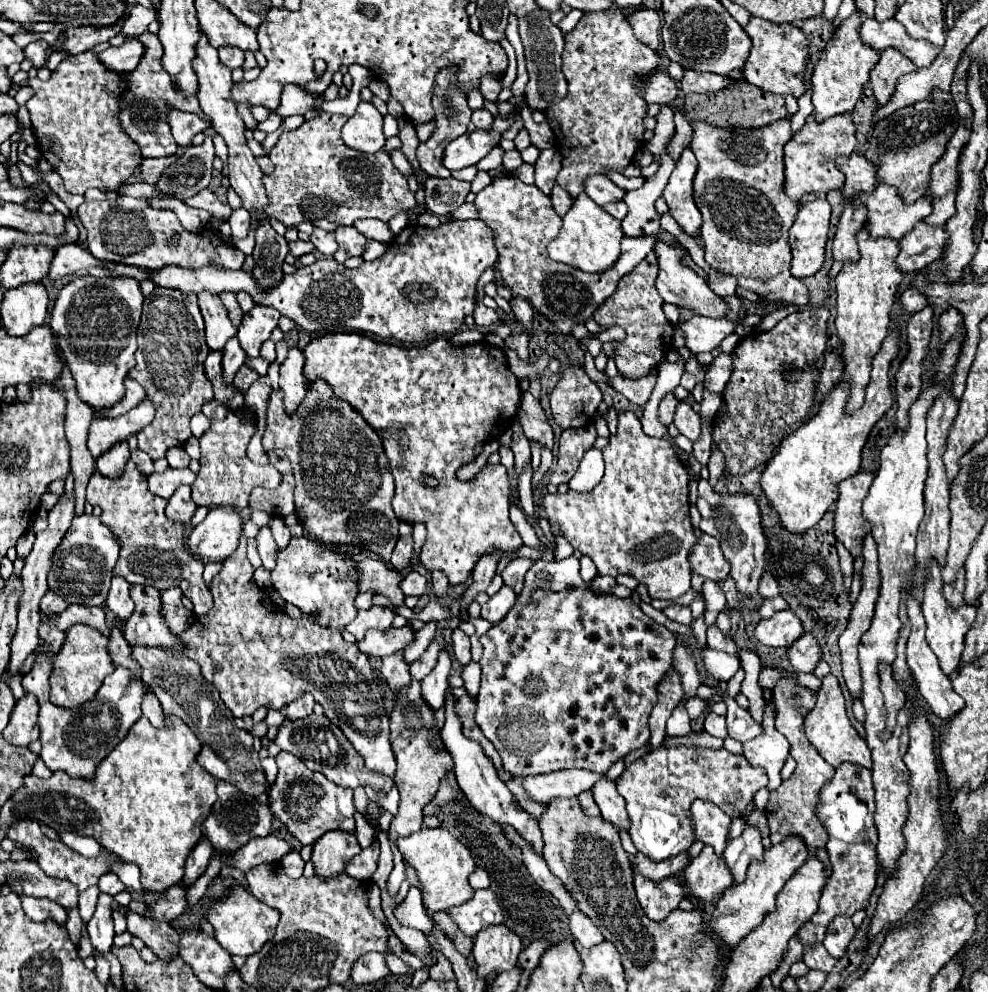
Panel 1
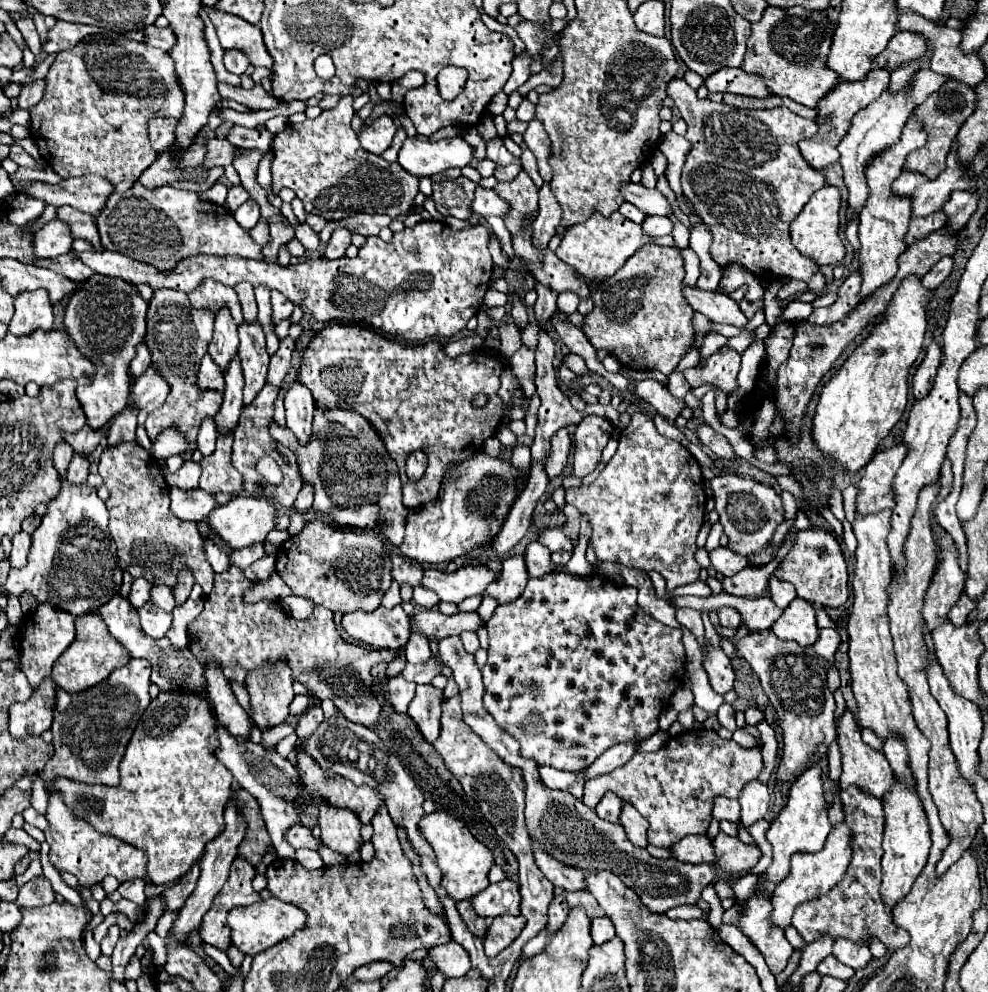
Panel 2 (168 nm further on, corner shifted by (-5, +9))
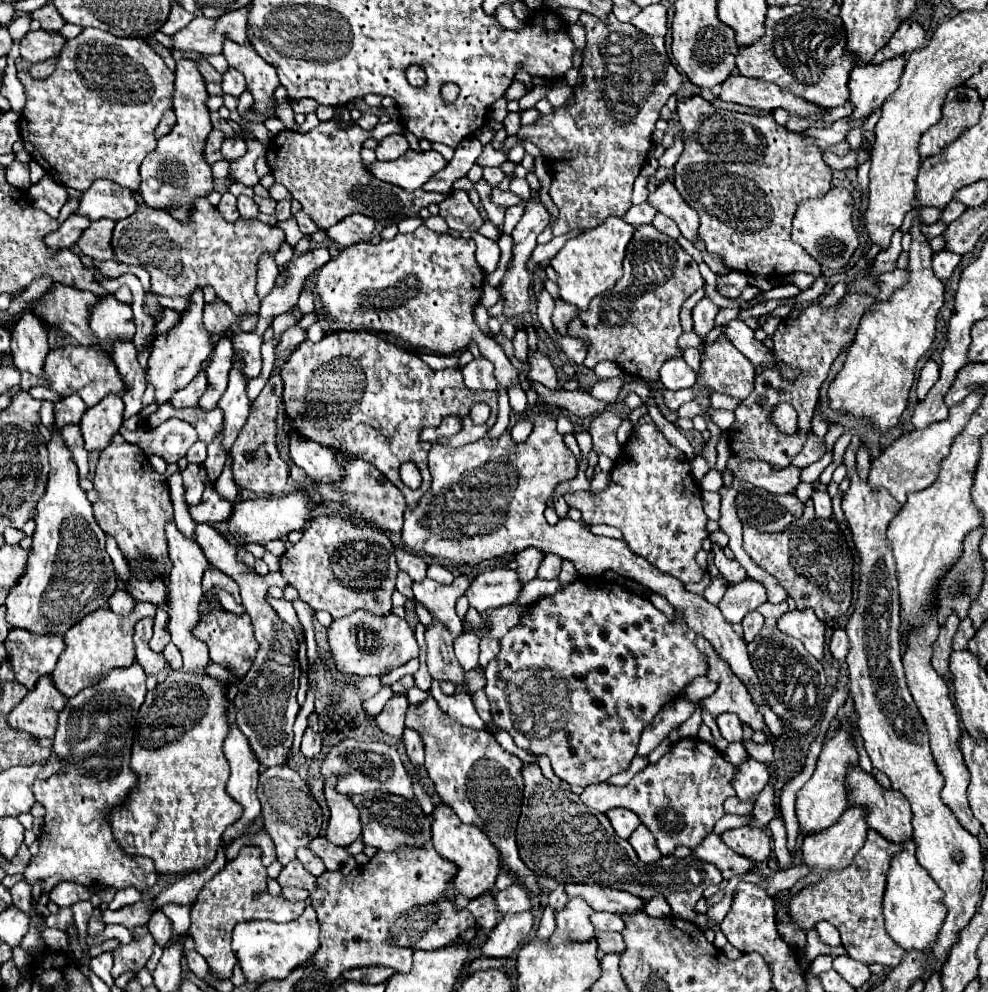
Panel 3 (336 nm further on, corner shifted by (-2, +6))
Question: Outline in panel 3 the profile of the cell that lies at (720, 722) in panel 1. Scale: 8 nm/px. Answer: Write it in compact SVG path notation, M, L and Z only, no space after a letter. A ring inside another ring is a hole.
M721 714L717 718L721 736L727 742L741 742L743 740L743 730L741 730L741 720L735 714Z

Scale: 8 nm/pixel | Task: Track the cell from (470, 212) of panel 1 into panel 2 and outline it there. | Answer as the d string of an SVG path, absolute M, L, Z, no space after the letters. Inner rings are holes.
M476 187L476 199L472 203L472 211L478 215L498 215L498 217L506 217L506 213L510 213L510 205L506 205L506 201L502 201L502 197L498 197L498 193L494 193L494 189L486 189L486 187Z

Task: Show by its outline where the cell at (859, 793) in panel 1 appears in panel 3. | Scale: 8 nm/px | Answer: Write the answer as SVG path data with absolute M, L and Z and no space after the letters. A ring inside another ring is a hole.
M869 830L865 846L859 850L859 854L855 856L855 860L845 872L827 872L827 876L821 882L803 888L799 894L791 898L789 902L791 920L803 932L809 932L819 920L827 920L839 930L843 948L851 958L863 964L881 962L889 968L897 966L905 950L887 934L883 926L881 900L883 900L885 876L891 856L899 852L899 848L901 844L893 844L887 838L883 838L879 832Z

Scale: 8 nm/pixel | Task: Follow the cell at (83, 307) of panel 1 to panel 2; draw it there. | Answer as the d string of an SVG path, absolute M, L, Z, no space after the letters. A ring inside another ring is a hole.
M98 273L82 283L66 305L66 331L70 337L74 337L78 349L96 365L96 375L92 381L80 379L76 389L82 411L86 413L86 425L94 431L102 429L126 407L130 395L128 365L134 359L136 345L146 335L146 311L148 303L134 291L130 283Z

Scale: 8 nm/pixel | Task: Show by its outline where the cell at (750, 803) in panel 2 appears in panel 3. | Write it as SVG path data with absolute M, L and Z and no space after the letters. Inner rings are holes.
M747 758L747 762L739 764L737 768L739 768L739 778L735 778L737 798L741 802L755 800L759 796L759 792L763 790L763 786L767 784L767 780L769 780L767 768L753 758Z

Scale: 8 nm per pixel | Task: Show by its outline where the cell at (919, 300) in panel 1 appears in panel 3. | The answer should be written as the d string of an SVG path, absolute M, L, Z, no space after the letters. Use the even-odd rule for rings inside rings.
M937 252L933 256L933 272L939 280L947 280L953 272L953 268L959 264L961 256L959 254L953 254L953 252Z

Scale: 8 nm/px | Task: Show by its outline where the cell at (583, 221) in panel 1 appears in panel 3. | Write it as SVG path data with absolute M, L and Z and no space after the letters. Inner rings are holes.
M607 218L601 226L593 228L591 232L581 232L579 236L567 240L565 246L551 260L551 266L559 274L557 284L561 290L561 298L569 304L575 304L583 312L587 310L591 298L609 290L619 280L619 276L623 276L621 262L635 230L635 226L623 222L621 218Z

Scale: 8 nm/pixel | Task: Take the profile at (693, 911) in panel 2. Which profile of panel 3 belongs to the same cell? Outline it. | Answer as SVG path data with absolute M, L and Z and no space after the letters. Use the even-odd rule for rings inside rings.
M654 896L649 900L644 910L649 916L653 917L667 917L671 916L671 907L663 896Z

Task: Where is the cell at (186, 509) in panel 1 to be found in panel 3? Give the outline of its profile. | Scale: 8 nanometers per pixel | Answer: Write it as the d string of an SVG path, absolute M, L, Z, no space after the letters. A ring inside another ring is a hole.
M205 488L203 498L197 506L189 508L189 514L195 522L223 522L231 514L233 504L225 498L221 498L213 488Z

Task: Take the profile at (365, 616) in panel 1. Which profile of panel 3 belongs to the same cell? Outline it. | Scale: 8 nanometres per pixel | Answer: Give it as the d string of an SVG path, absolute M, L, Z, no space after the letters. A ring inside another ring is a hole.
M353 612L351 616L333 620L327 628L327 640L339 670L357 676L381 676L393 666L405 664L419 654L417 640L405 618L395 614L375 616L369 612Z

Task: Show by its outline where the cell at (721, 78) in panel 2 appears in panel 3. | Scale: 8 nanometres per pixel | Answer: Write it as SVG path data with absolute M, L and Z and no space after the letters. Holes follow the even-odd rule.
M731 74L721 84L719 98L725 102L753 106L759 110L775 110L781 106L787 108L789 114L799 114L799 116L811 116L823 112L823 108L815 104L807 104L805 100L799 100L799 96L791 96L791 92L783 92L775 84L757 78L747 78L741 74Z

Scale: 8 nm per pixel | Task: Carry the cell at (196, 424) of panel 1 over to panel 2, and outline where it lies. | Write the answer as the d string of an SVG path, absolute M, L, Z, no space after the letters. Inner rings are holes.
M206 419L206 423L202 423L200 433L198 433L198 451L202 455L212 453L216 447L216 427L212 419Z

